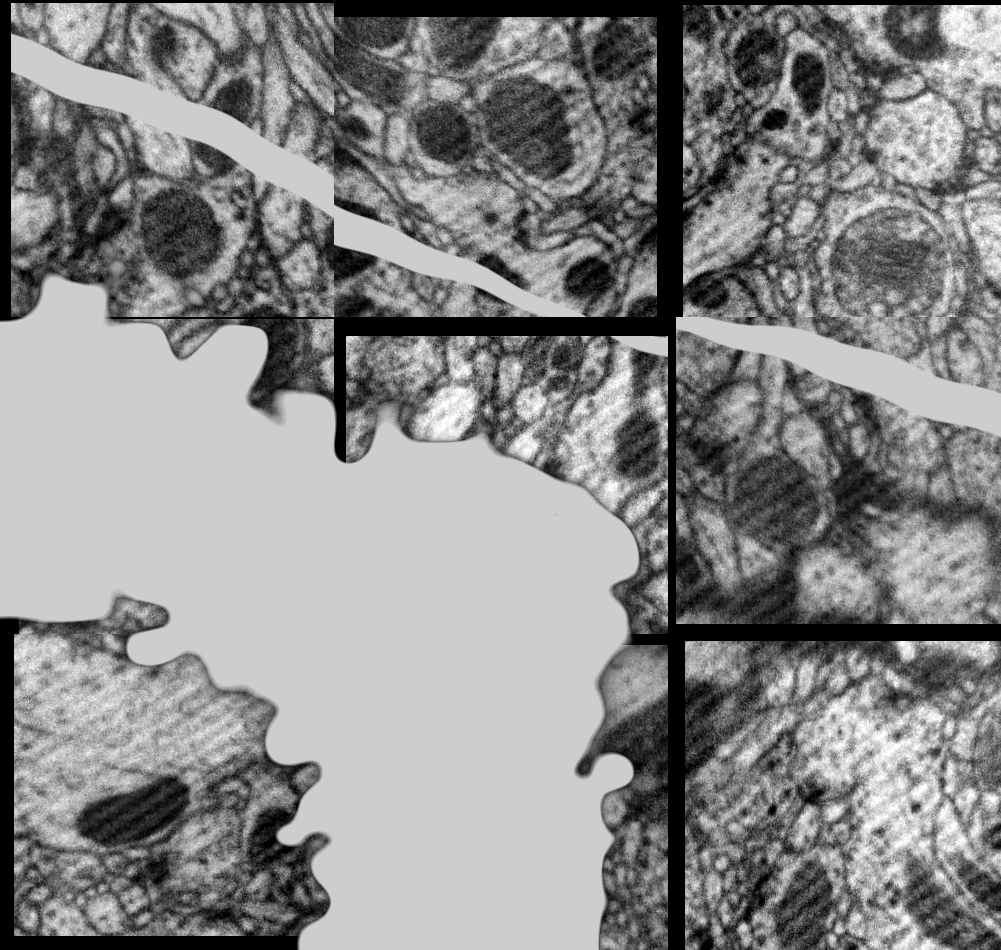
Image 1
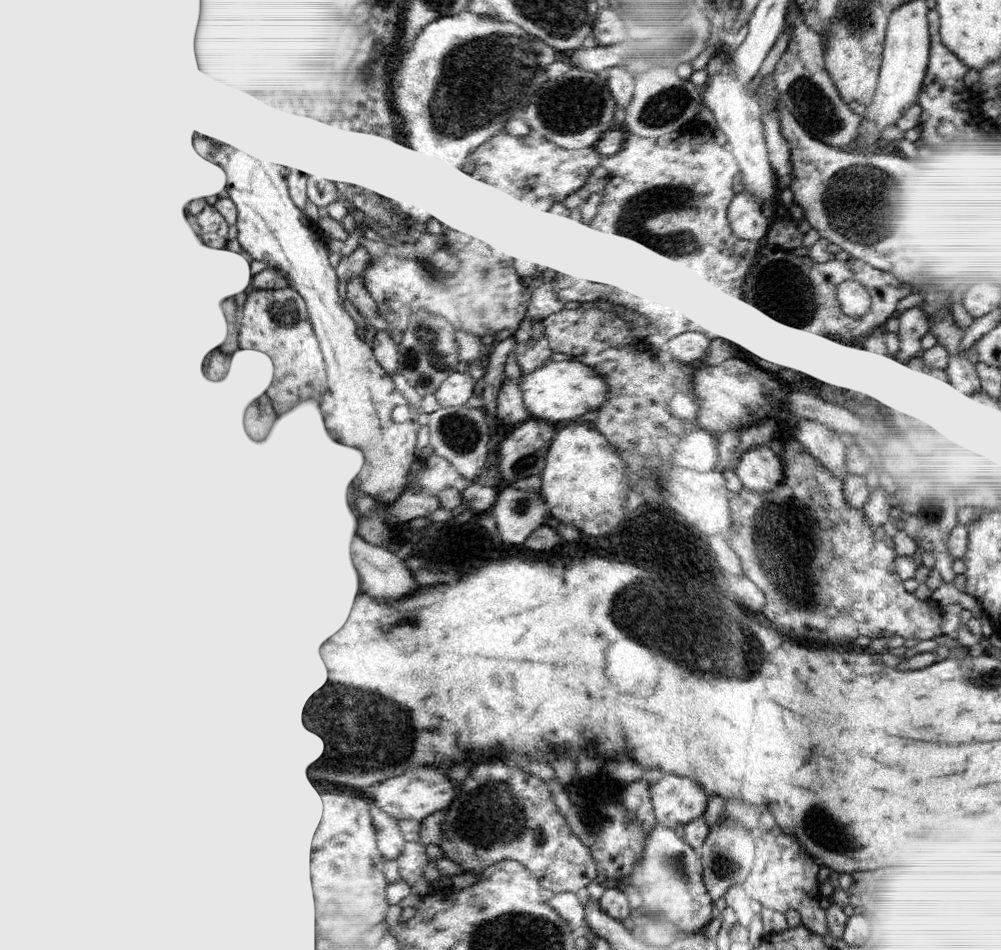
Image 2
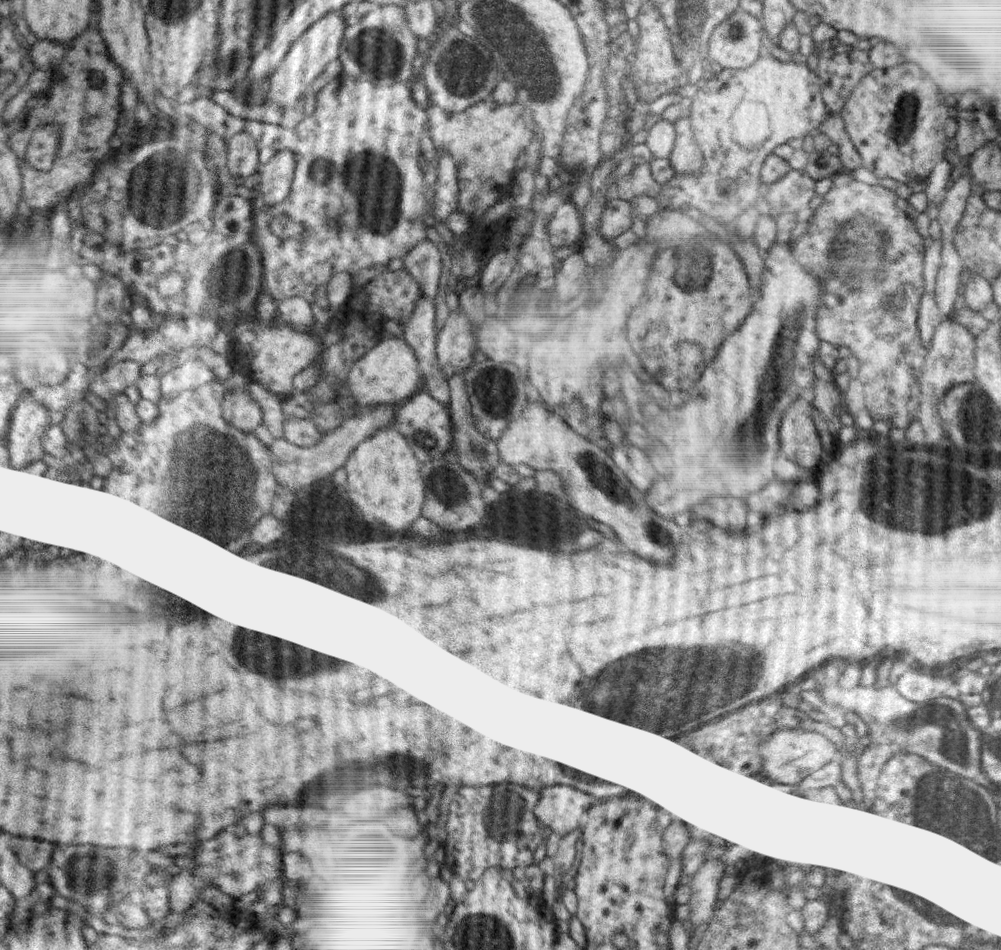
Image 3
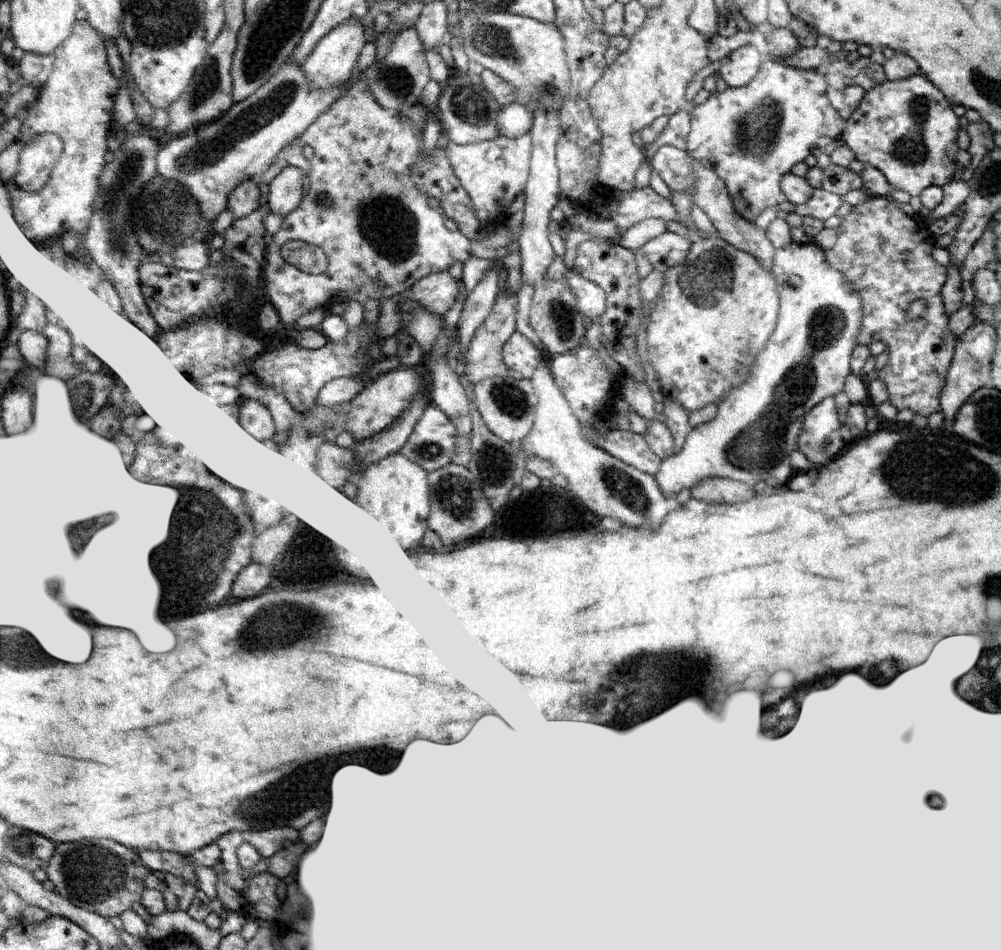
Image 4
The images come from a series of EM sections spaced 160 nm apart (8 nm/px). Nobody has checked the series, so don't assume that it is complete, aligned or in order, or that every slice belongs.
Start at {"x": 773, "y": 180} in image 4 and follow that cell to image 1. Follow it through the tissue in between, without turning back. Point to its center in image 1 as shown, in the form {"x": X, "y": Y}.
{"x": 616, "y": 438}

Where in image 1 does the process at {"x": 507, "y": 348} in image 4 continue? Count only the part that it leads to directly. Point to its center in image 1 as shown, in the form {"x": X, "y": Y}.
{"x": 529, "y": 404}

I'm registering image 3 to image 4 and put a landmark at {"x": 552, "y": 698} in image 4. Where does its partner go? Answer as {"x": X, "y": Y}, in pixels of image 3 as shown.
{"x": 554, "y": 693}

